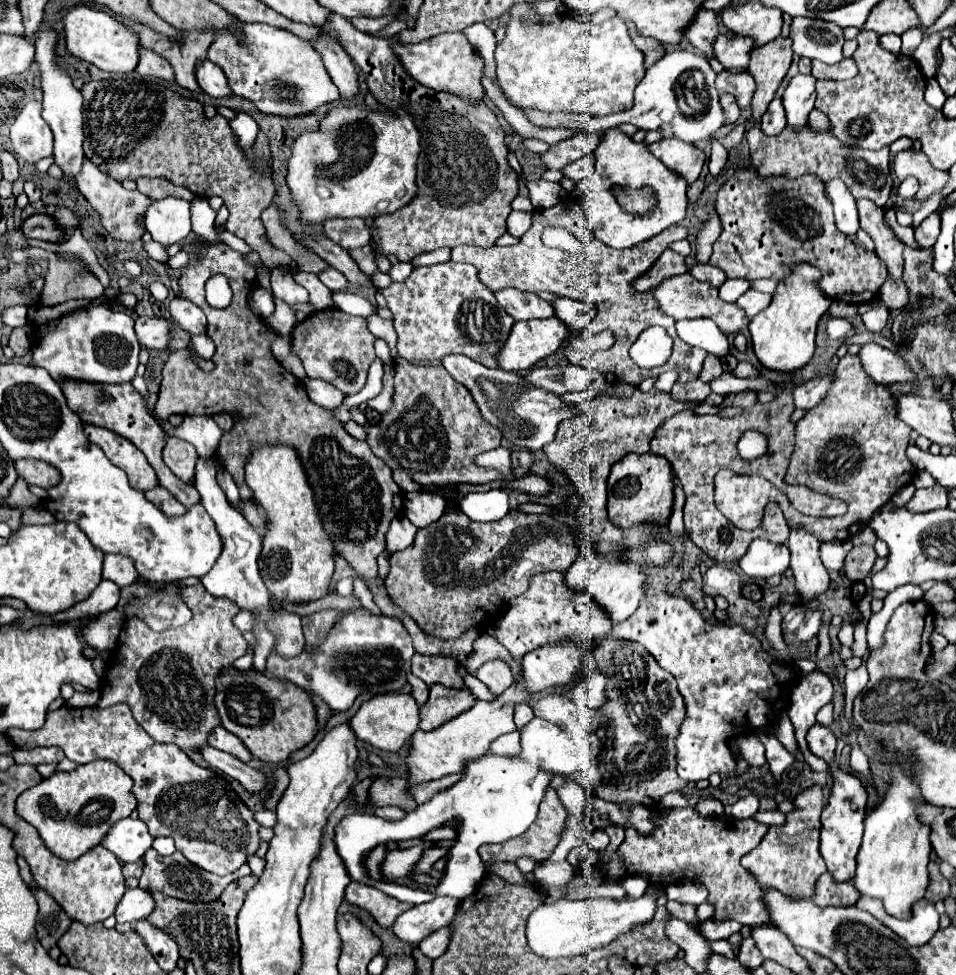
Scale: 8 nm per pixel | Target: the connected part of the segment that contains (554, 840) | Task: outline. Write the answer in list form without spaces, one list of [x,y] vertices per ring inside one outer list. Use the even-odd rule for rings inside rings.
[[[548,785],[546,789],[546,795],[540,803],[540,811],[538,811],[538,817],[536,821],[520,835],[520,837],[514,837],[514,839],[508,839],[504,843],[494,843],[494,845],[482,845],[480,847],[480,857],[484,859],[484,863],[488,861],[516,861],[518,857],[532,857],[534,861],[544,861],[552,855],[554,847],[560,843],[560,833],[566,829],[566,819],[568,819],[568,811],[566,807],[562,805],[560,797],[556,795],[556,791]]]

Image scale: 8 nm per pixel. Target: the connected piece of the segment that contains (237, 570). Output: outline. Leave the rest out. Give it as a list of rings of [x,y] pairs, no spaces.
[[[204,457],[198,459],[194,487],[198,489],[198,493],[202,497],[200,503],[206,507],[208,515],[214,519],[216,529],[218,529],[220,539],[222,539],[222,553],[216,559],[216,563],[212,565],[212,569],[206,575],[200,577],[200,583],[204,585],[204,589],[210,595],[214,595],[214,597],[228,597],[240,609],[248,609],[248,611],[254,611],[258,615],[258,623],[254,627],[254,635],[258,639],[258,645],[256,645],[256,651],[254,651],[254,669],[256,671],[266,671],[264,663],[266,663],[268,651],[272,651],[272,647],[276,645],[276,637],[268,631],[268,619],[274,613],[274,605],[270,603],[268,589],[264,587],[264,583],[260,579],[260,573],[258,573],[260,533],[228,503],[224,491],[216,483],[216,465],[214,465],[212,459],[204,459]]]

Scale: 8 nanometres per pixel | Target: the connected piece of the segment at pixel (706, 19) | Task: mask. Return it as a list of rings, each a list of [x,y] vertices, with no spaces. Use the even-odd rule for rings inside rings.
[[[700,9],[696,23],[690,27],[690,31],[686,31],[686,39],[698,49],[702,51],[702,55],[706,55],[708,59],[714,57],[714,41],[720,35],[718,23],[716,23],[716,13],[708,11],[708,9]]]

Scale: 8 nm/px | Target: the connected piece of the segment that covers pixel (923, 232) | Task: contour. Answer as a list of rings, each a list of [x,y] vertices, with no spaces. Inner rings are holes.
[[[938,211],[936,213],[932,213],[930,217],[926,217],[916,229],[914,229],[914,233],[916,233],[916,241],[922,245],[922,247],[932,247],[934,243],[936,243],[936,239],[938,239],[938,235],[940,235],[940,215],[938,215]]]

